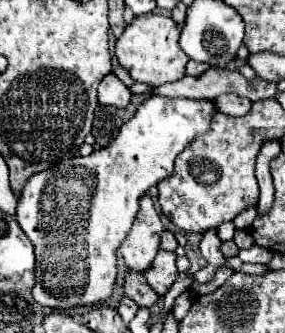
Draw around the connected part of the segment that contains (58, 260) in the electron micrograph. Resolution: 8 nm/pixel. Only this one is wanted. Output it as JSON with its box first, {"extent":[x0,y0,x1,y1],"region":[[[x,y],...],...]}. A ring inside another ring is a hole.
{"extent":[16,95,214,309],"region":[[[152,95],[138,107],[136,115],[122,125],[120,135],[108,147],[92,151],[88,157],[70,159],[68,167],[58,169],[58,173],[42,171],[40,175],[32,175],[32,179],[28,179],[22,197],[18,199],[16,221],[32,241],[36,253],[36,283],[32,287],[32,297],[36,303],[52,309],[70,309],[96,305],[112,297],[118,275],[116,251],[136,219],[140,197],[172,173],[176,155],[182,153],[194,137],[210,129],[214,113],[214,101]]]}

